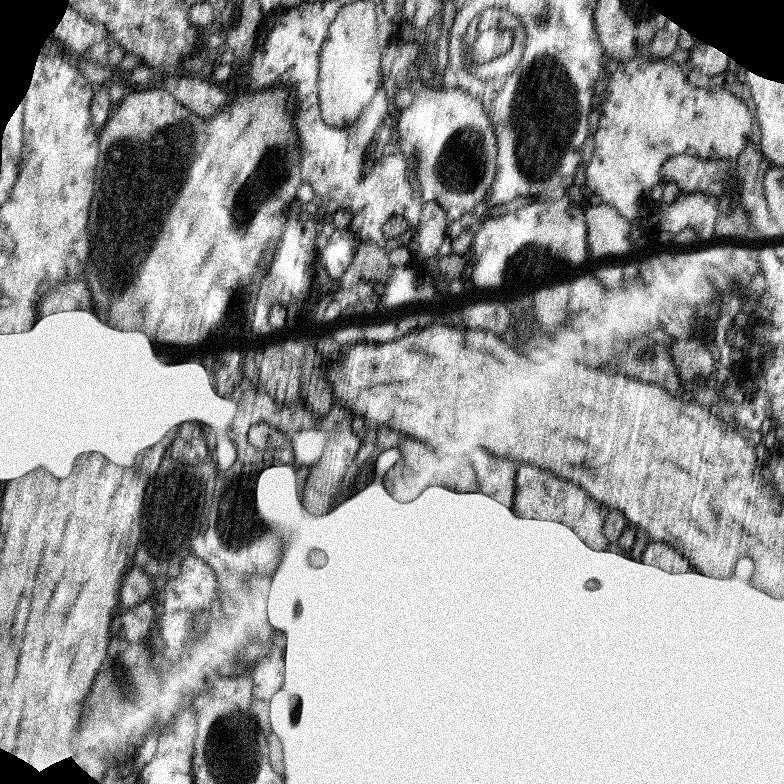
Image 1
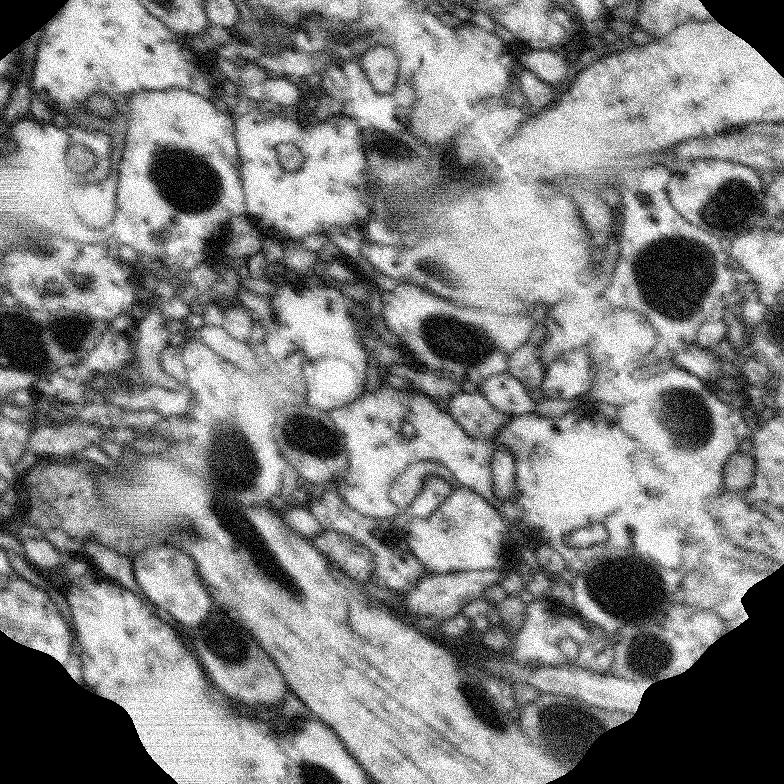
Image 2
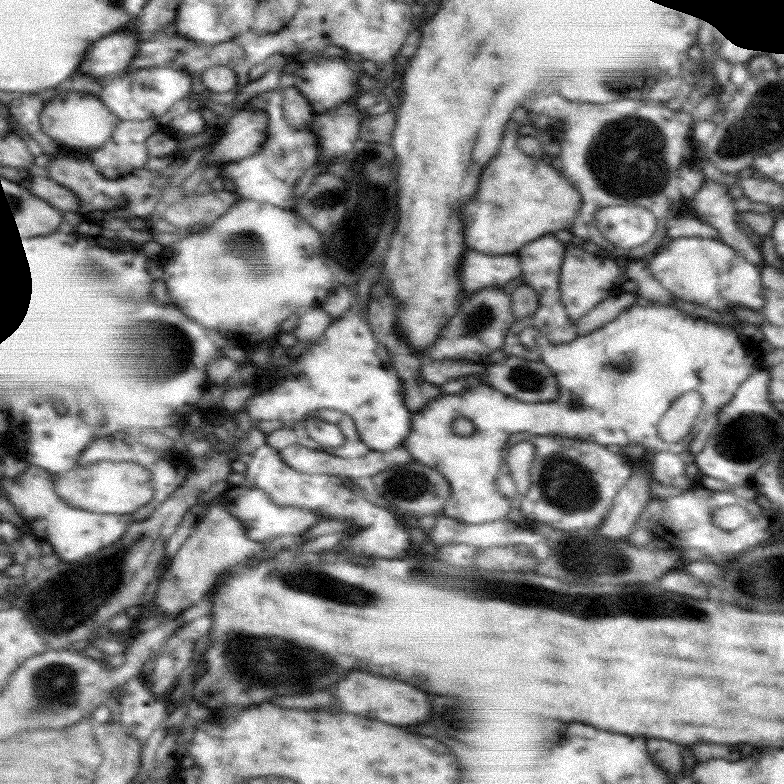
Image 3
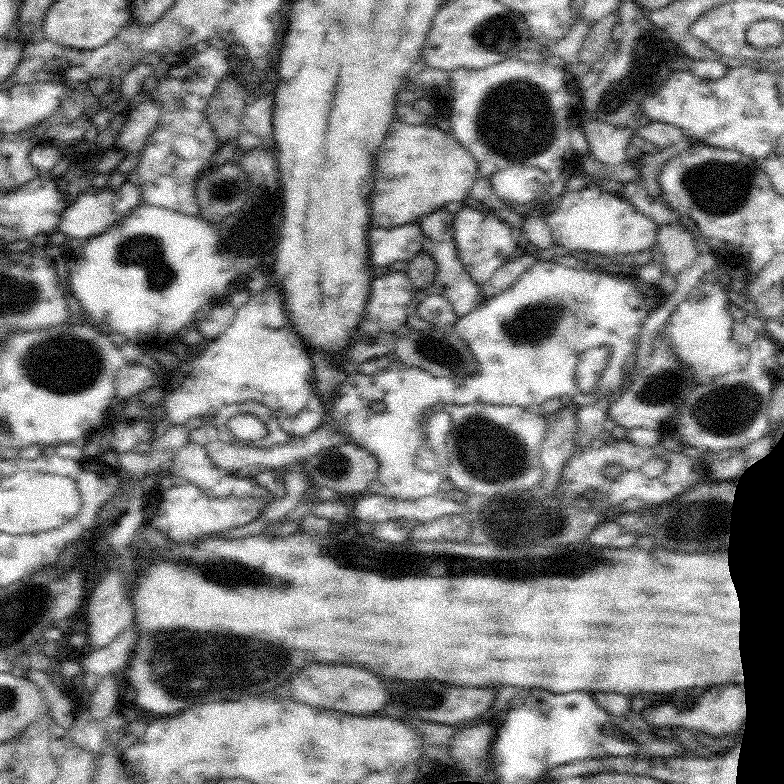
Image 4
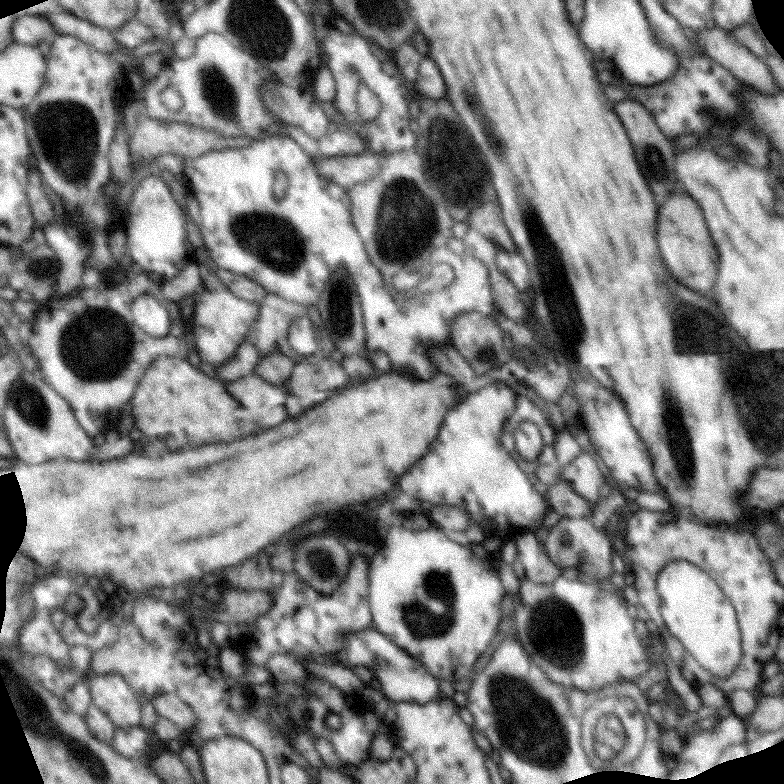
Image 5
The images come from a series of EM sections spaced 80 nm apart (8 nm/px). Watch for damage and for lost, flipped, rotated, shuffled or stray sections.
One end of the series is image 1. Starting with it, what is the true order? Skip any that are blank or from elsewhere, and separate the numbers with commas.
1, 5, 4, 3, 2

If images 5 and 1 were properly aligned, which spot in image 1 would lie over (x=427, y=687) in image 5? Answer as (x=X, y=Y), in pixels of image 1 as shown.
(x=594, y=214)

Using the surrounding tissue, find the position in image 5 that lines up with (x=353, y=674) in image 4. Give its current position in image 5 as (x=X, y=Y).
(x=666, y=245)

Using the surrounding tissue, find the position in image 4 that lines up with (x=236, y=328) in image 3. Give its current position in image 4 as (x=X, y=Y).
(x=144, y=332)

